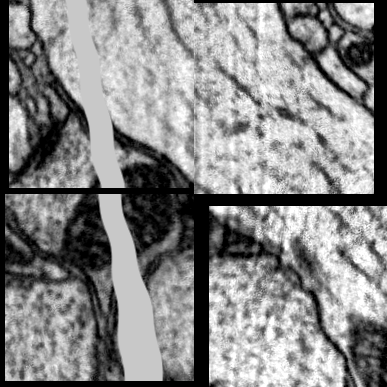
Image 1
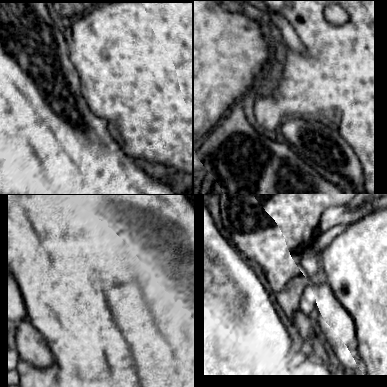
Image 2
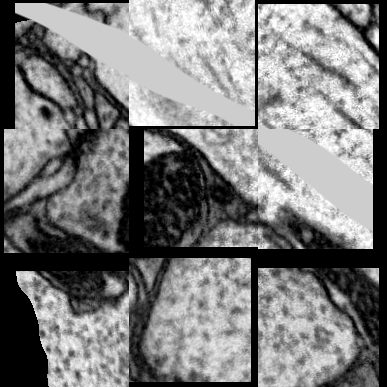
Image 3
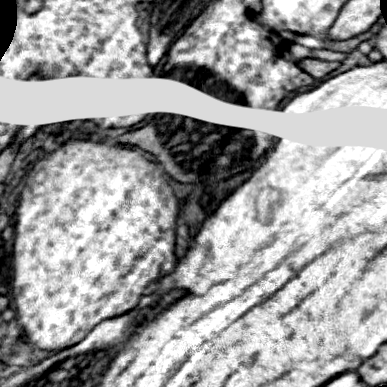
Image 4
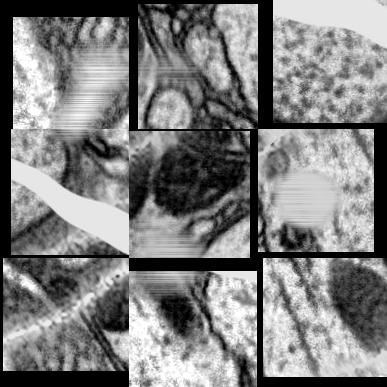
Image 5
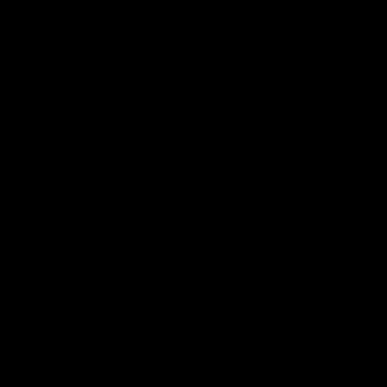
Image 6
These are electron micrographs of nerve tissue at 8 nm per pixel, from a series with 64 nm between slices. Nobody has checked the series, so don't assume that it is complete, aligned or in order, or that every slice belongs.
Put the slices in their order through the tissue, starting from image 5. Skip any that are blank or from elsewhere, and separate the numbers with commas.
5, 2, 3, 4, 1

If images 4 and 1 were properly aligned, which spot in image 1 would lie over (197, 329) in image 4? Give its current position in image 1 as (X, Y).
(335, 230)

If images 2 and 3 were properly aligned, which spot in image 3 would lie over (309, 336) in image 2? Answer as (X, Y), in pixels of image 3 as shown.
(84, 83)

